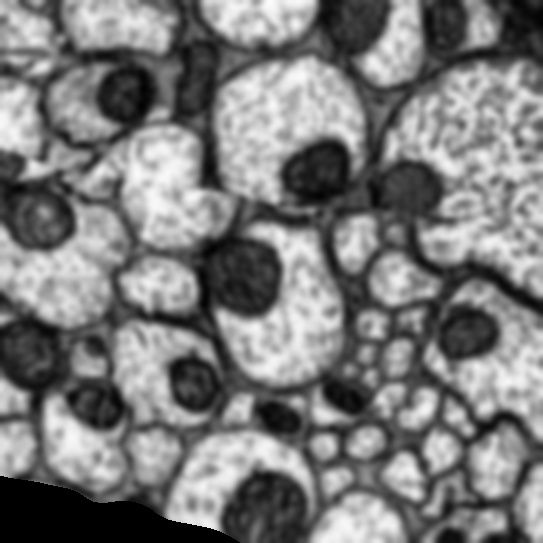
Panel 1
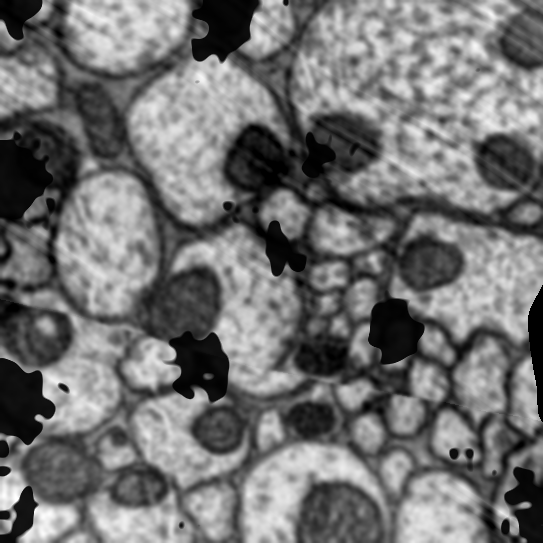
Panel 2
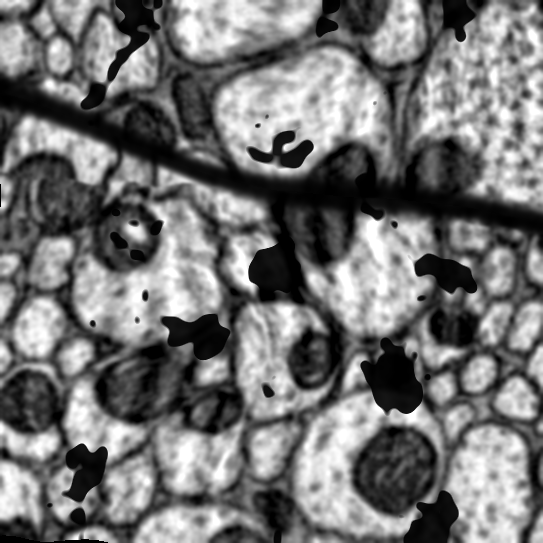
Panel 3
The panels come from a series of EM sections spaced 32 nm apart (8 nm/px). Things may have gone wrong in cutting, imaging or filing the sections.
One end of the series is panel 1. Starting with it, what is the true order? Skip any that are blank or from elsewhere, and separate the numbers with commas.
1, 2, 3

